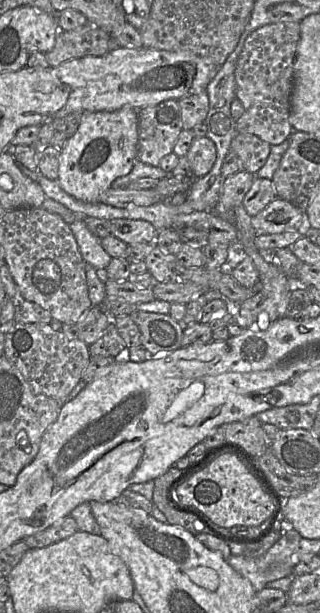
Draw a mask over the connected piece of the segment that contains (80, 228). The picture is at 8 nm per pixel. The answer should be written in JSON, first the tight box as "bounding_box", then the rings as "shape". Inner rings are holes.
{"bounding_box":[69,220,112,269],"shape":[[[76,220],[69,226],[85,262],[95,269],[106,269],[112,257],[103,249],[101,238],[89,231],[84,220]]]}

